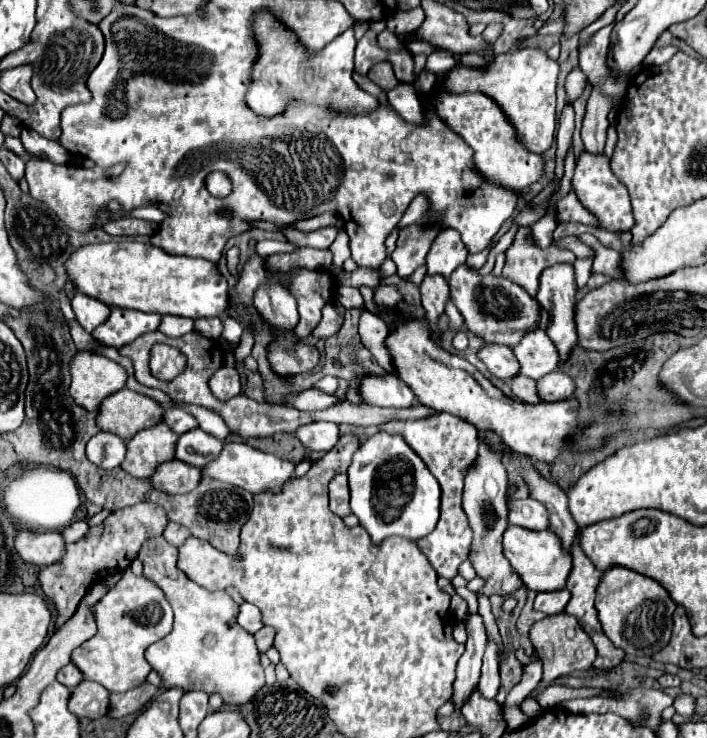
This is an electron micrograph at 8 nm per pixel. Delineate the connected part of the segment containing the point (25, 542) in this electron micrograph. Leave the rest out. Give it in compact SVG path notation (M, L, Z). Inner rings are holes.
M22 530L14 536L14 552L34 566L50 566L64 556L64 540L58 532Z

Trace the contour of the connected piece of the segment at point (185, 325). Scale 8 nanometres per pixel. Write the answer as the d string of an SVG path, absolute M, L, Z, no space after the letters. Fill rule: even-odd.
M164 316L160 322L160 332L170 336L170 338L178 338L184 336L188 332L192 332L194 322L190 318L180 318L180 316Z

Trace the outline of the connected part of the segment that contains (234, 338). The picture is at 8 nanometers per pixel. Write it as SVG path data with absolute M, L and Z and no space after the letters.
M220 316L220 320L222 320L222 326L224 326L222 338L226 338L230 344L238 344L240 336L242 336L242 326L228 316Z

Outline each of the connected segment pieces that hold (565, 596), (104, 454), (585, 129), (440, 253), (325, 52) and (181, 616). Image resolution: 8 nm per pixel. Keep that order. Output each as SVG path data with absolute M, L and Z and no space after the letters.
M554 590L554 592L538 592L534 600L534 610L544 614L560 614L570 600L568 590Z
M98 432L86 444L86 458L104 470L112 470L120 466L124 456L126 456L124 440L110 432Z
M604 26L600 32L596 32L592 36L592 40L580 48L580 68L586 74L588 82L592 85L590 98L588 98L588 108L586 108L586 118L584 118L584 126L582 126L582 142L586 146L586 150L590 154L602 154L604 150L604 142L606 142L606 128L608 128L608 114L610 110L616 106L616 102L620 104L624 97L624 90L628 87L628 78L620 74L620 78L614 78L614 74L610 74L610 68L606 66L608 60L608 48L610 48L610 32L612 26Z
M442 228L440 234L434 238L430 252L426 256L428 274L444 274L446 278L450 278L452 270L456 270L456 266L466 262L466 256L468 248L464 246L458 230Z
M268 10L254 14L252 30L258 46L258 58L252 66L246 104L254 114L272 118L284 114L292 102L312 104L338 114L368 114L380 106L378 100L362 90L352 78L356 48L354 28L348 28L318 52L312 52L306 44L302 44L300 38Z
M150 538L144 542L138 558L144 562L144 578L152 580L166 596L174 610L174 628L172 632L150 644L146 650L146 660L152 666L152 670L158 672L164 688L182 688L184 692L190 690L204 690L208 694L220 694L226 706L242 706L252 702L252 698L262 690L264 686L264 668L260 664L260 652L254 644L254 636L238 626L238 604L226 594L226 592L208 592L200 584L186 578L186 574L176 566L178 550L174 546L168 546L164 538Z

